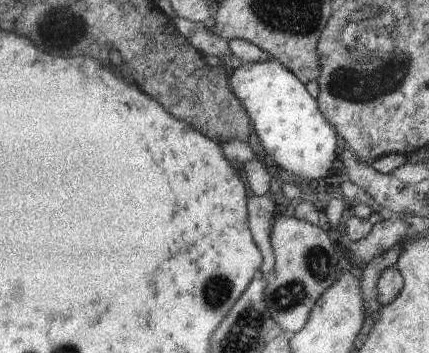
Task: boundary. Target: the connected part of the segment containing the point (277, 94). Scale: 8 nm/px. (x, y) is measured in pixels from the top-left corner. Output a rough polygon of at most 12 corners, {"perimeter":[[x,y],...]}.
{"perimeter":[[275,59],[234,62],[228,86],[263,155],[319,180],[337,134]]}

